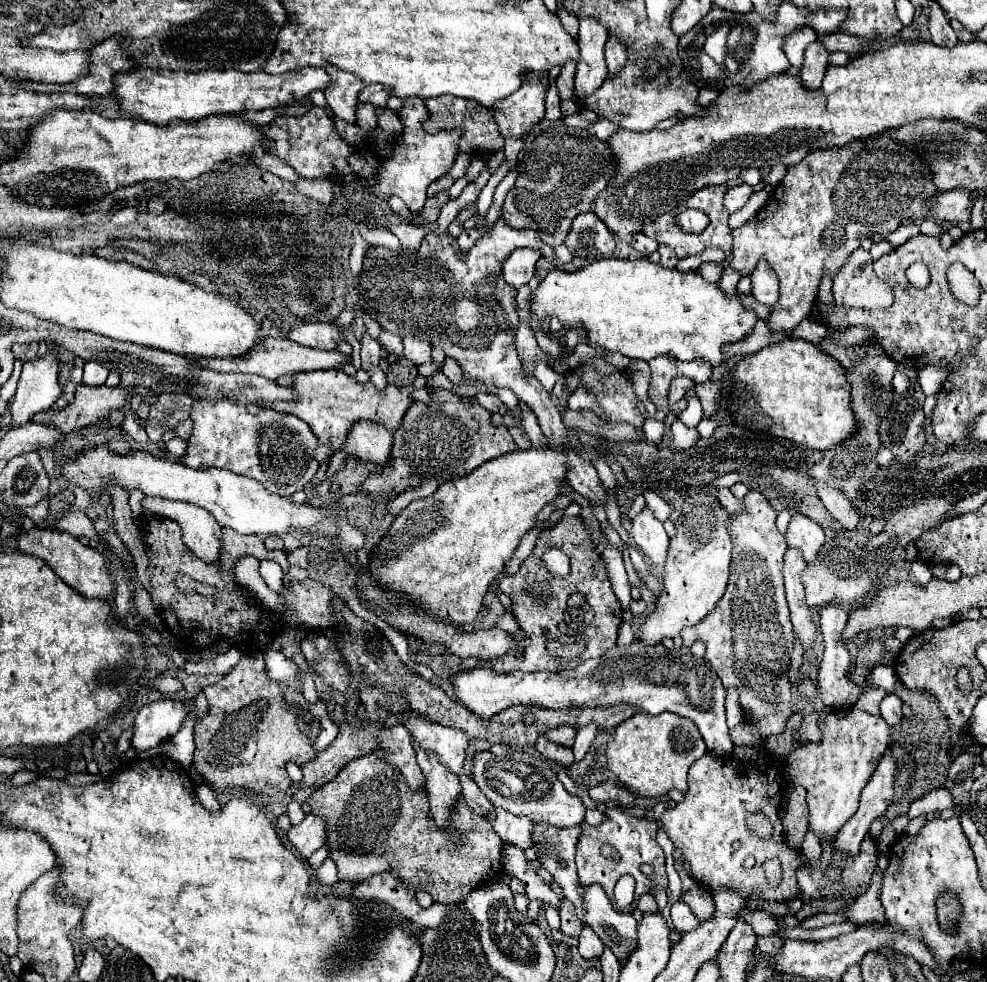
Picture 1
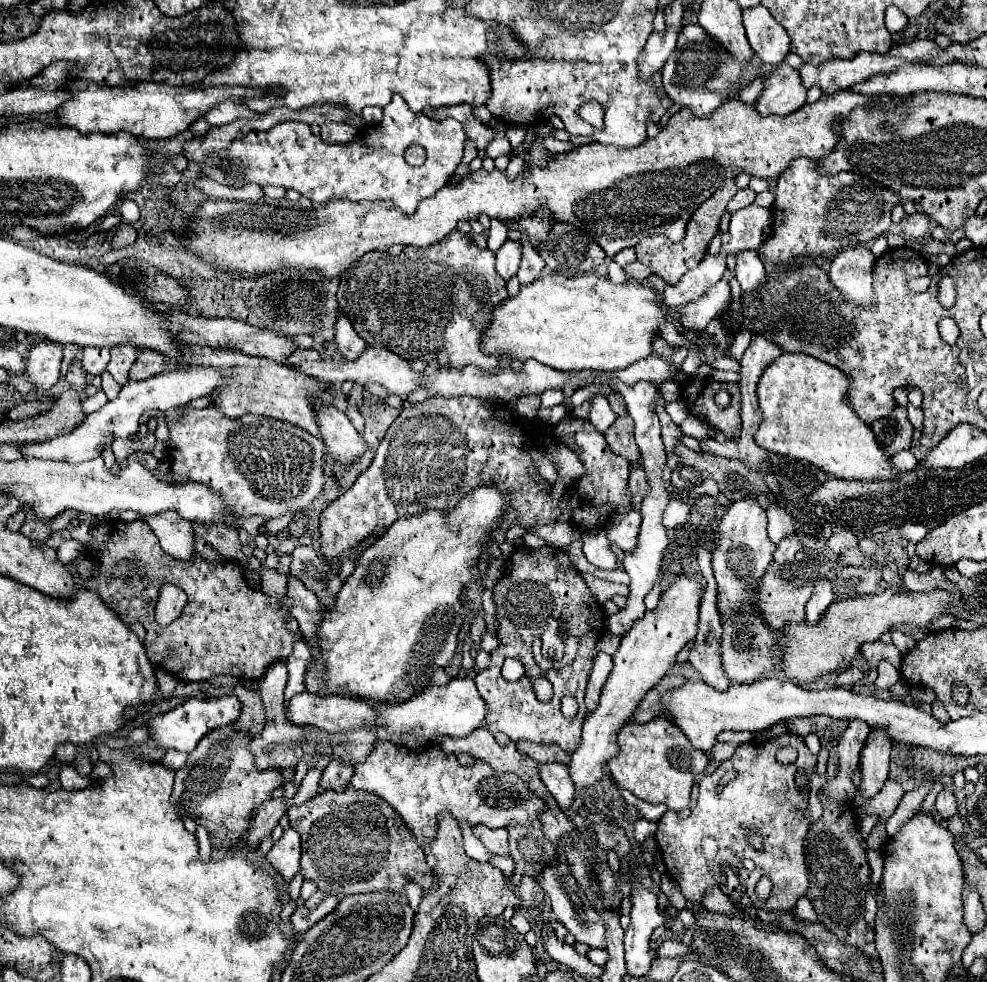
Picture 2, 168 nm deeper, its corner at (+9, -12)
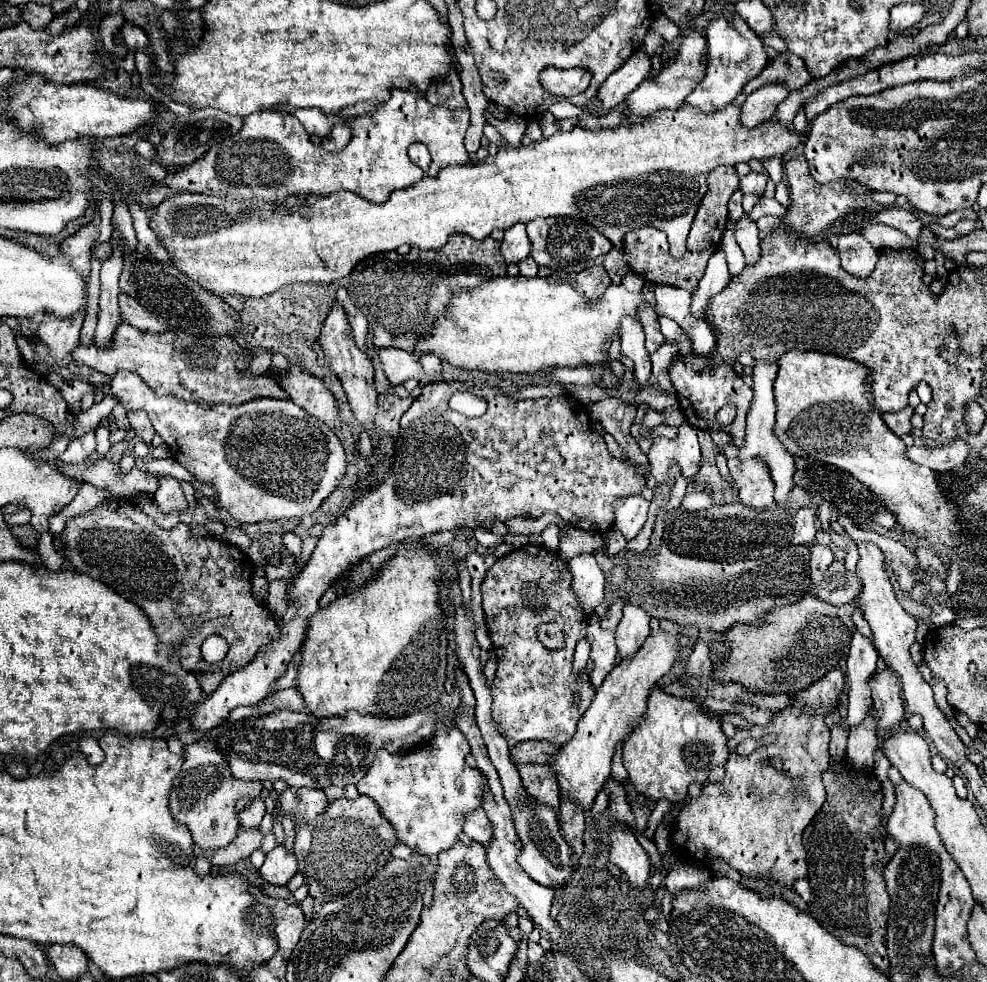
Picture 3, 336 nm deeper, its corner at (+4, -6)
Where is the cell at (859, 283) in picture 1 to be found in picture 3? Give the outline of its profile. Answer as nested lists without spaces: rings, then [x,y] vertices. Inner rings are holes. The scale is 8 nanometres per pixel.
[[[863,234],[839,236],[841,266],[855,278],[867,278],[879,258],[879,250]]]

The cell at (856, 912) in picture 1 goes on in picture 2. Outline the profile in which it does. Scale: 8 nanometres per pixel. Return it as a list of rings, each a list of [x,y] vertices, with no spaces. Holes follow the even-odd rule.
[[[800,896],[800,898],[798,898],[794,912],[796,912],[800,918],[804,918],[804,920],[816,922],[816,912],[814,912],[814,908],[812,908],[812,904],[808,902],[808,898],[806,898],[806,896]]]

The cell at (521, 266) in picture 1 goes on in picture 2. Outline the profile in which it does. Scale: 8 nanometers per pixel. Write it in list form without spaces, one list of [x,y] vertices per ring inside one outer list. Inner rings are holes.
[[[506,240],[504,246],[496,252],[496,270],[498,274],[508,280],[518,272],[522,258],[522,246],[518,240]]]

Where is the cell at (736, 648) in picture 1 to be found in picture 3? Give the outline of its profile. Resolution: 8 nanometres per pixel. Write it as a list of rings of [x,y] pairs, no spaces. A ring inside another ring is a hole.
[[[727,460],[729,474],[739,486],[741,504],[755,510],[769,510],[775,506],[773,482],[769,480],[769,470],[761,460]]]

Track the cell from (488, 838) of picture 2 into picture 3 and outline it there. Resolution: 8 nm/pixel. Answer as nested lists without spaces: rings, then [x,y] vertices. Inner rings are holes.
[[[483,810],[469,814],[469,820],[465,822],[463,832],[471,836],[475,842],[483,844],[485,848],[489,848],[489,844],[493,842],[493,824]]]

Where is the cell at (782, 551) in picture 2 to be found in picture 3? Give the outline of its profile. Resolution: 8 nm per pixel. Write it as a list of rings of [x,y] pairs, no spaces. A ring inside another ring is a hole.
[[[801,508],[795,514],[793,544],[811,544],[815,540],[815,514],[813,508]]]

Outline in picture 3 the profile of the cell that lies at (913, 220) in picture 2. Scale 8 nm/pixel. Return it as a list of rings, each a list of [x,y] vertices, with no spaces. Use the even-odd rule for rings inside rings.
[[[893,206],[893,208],[885,208],[881,210],[877,216],[875,216],[875,222],[881,222],[881,224],[887,224],[887,226],[893,226],[901,232],[907,232],[917,238],[921,230],[923,230],[923,222],[907,208],[899,208],[899,206]]]

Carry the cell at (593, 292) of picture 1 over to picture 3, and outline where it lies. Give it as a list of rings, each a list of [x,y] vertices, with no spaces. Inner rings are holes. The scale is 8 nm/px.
[[[503,276],[493,278],[491,282],[475,290],[457,290],[449,314],[441,316],[435,322],[433,334],[425,340],[419,340],[415,356],[435,354],[449,360],[455,368],[485,368],[489,372],[537,372],[549,366],[581,366],[581,364],[609,364],[609,356],[603,354],[603,344],[619,338],[621,318],[631,316],[639,318],[637,310],[645,302],[643,292],[629,292],[625,286],[609,284],[603,296],[589,300],[575,290],[571,282],[549,280],[547,276]]]

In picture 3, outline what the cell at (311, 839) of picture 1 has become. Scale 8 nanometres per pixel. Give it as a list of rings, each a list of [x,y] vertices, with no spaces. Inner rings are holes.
[[[283,844],[277,846],[275,850],[267,852],[265,862],[259,868],[259,872],[265,882],[275,884],[275,886],[285,886],[291,880],[291,876],[297,872],[295,852],[287,850]]]

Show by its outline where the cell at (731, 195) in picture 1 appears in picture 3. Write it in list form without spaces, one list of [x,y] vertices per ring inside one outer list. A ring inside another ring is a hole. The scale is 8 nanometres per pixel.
[[[751,172],[751,174],[747,174],[747,176],[741,178],[739,190],[741,190],[743,194],[757,194],[757,196],[763,196],[765,184],[767,184],[767,176],[765,176],[765,174]]]

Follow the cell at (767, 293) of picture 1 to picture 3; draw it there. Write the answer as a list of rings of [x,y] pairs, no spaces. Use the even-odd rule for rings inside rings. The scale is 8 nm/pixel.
[[[741,216],[737,220],[735,238],[737,238],[737,244],[743,250],[743,256],[745,256],[747,266],[755,264],[757,258],[761,256],[761,246],[759,246],[761,244],[761,238],[759,238],[759,230],[757,230],[755,222],[751,222],[747,216]]]

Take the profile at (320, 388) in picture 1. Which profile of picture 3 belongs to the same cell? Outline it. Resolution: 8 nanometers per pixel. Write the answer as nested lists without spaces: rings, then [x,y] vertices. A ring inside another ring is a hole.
[[[121,324],[117,330],[117,344],[109,348],[109,352],[101,352],[95,344],[77,346],[73,350],[73,360],[109,374],[117,370],[129,370],[135,372],[153,388],[157,394],[173,394],[191,402],[199,402],[203,406],[215,406],[215,404],[229,404],[239,406],[257,398],[275,398],[275,400],[289,400],[289,394],[277,384],[277,376],[273,370],[267,370],[263,374],[251,374],[249,368],[239,370],[237,360],[247,354],[247,348],[237,346],[237,340],[231,336],[191,336],[183,330],[171,330],[163,334],[149,334],[139,328],[133,328],[129,324]]]

